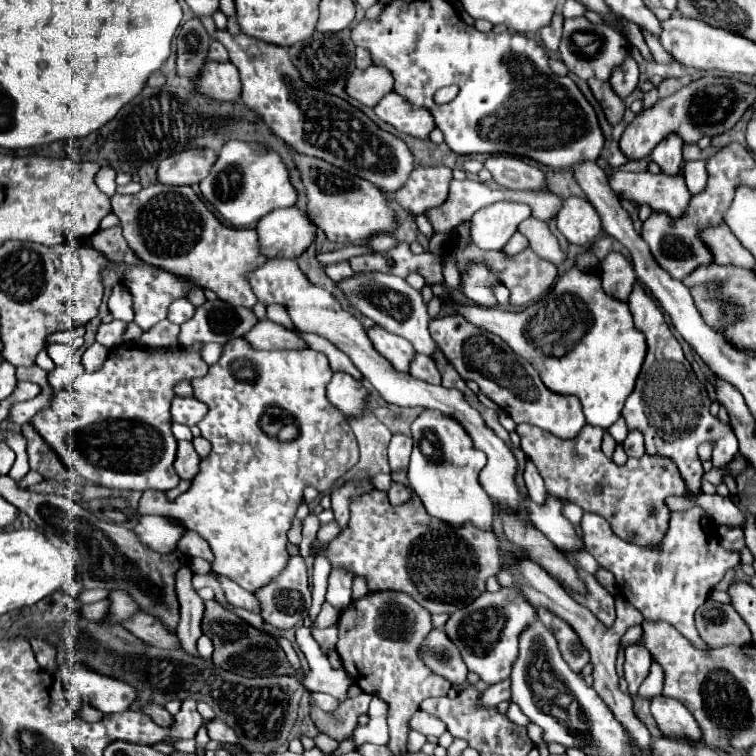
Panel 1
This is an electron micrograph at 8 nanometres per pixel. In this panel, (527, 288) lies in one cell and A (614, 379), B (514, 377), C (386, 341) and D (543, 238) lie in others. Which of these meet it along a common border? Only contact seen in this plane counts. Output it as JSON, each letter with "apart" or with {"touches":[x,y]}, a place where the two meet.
{"A":{"touches":[544,294]},"B":"apart","C":"apart","D":{"touches":[542,256]}}

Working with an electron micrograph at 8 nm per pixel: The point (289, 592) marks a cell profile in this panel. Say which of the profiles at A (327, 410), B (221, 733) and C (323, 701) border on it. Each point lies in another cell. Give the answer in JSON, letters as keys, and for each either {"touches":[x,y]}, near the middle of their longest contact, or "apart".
{"A":{"touches":[274,576]},"B":"apart","C":"apart"}

